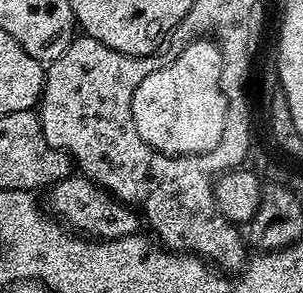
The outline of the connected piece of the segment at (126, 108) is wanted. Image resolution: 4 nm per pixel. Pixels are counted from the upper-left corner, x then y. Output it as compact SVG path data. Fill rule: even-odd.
M76 36L70 47L46 66L43 95L37 106L39 128L43 130L43 137L51 144L51 148L66 153L82 176L106 189L124 205L138 210L146 228L148 225L152 229L150 232L154 240L162 248L170 249L173 253L190 253L202 257L218 266L224 274L238 274L246 266L249 252L244 234L242 237L235 230L238 228L220 214L215 203L213 175L224 168L220 154L213 152L193 157L170 157L168 153L158 153L145 143L145 139L141 139L133 123L133 95L141 79L159 68L161 61L157 58L155 55L130 57L121 51L113 51L113 47L105 47L105 43L92 37Z

